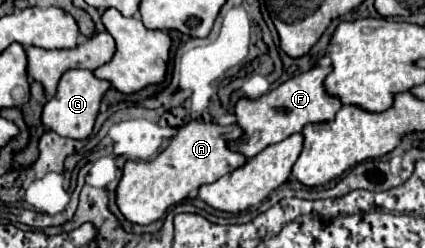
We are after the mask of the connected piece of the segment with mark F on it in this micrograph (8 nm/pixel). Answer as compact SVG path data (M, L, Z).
M316 66L310 68L308 72L292 76L290 80L286 80L284 84L280 84L278 88L270 90L268 94L256 100L248 100L248 98L238 100L236 116L238 116L238 126L244 130L244 136L236 144L232 144L232 148L242 152L246 158L254 158L264 148L278 144L296 132L302 132L306 124L330 122L336 116L336 112L342 108L340 98L332 98L332 94L324 90L324 78L330 72L332 66Z

